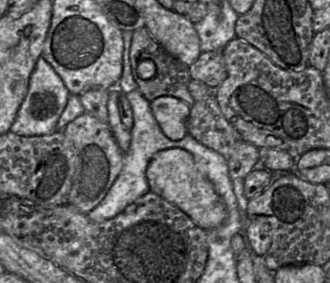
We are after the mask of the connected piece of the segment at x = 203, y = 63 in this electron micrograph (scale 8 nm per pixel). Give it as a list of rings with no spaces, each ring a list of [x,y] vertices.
[[[222,49],[202,53],[188,67],[192,80],[199,80],[211,89],[216,89],[227,77]]]

